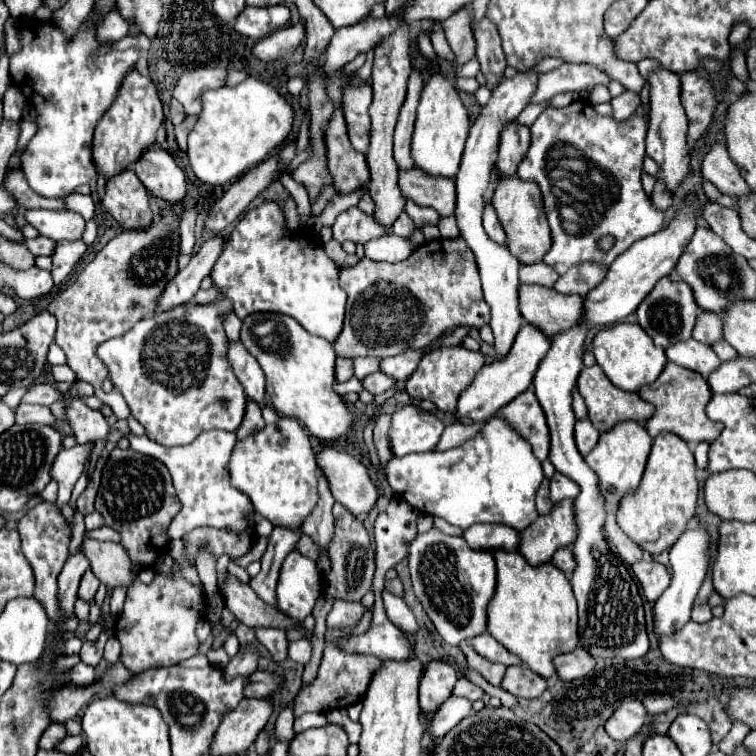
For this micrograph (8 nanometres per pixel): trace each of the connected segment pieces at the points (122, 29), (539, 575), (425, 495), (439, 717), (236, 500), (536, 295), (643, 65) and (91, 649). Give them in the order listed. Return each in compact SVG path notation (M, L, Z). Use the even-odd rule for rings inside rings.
M109 13L97 29L97 39L101 43L115 43L127 35L127 21L117 13Z
M495 551L497 591L489 603L487 631L531 671L551 679L555 675L553 657L569 653L579 641L577 601L567 575L553 563L533 567L519 551Z
M503 417L487 419L481 431L457 449L393 457L385 465L385 473L391 489L411 507L443 517L461 529L473 523L503 523L523 531L539 517L535 497L543 483L541 461Z
M451 695L449 699L445 699L445 703L433 713L433 717L429 719L429 727L427 733L433 739L441 739L445 733L449 733L461 719L465 719L471 713L471 701L465 697L457 697Z
M205 431L193 443L185 447L169 447L169 449L151 441L147 435L127 433L127 439L133 451L159 459L173 477L173 487L181 501L181 511L169 525L167 535L171 541L185 537L185 533L191 531L193 527L215 527L215 529L219 527L237 533L245 533L253 529L255 511L249 497L233 489L229 483L227 465L229 465L229 453L233 451L235 445L235 433Z
M519 285L519 311L525 323L553 337L577 323L583 313L583 297L561 295L541 285Z
M644 59L637 63L637 67L639 70L639 73L642 75L644 79L648 79L649 75L655 71L655 69L658 69L661 67L659 62L655 61L654 59Z
M105 627L95 643L85 641L83 647L81 647L81 651L79 651L81 661L83 661L83 663L89 663L91 667L95 667L95 665L101 661L101 657L103 657L103 647L105 647L105 643L107 643L107 639L109 639L111 635L113 635L113 629L107 629L107 627Z

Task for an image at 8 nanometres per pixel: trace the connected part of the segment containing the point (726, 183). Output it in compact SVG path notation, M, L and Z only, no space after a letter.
M713 143L709 151L703 157L701 173L705 179L709 179L721 193L739 197L751 193L749 187L745 185L745 179L741 177L735 161L731 161L727 149L723 143Z

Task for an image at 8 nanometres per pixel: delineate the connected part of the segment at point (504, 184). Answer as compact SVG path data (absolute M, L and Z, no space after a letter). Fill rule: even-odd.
M501 177L499 187L493 195L493 205L499 215L499 221L507 235L507 247L509 251L521 261L521 263L539 263L545 253L551 249L551 231L547 225L547 217L543 211L543 197L535 183L523 181L519 177L505 179Z

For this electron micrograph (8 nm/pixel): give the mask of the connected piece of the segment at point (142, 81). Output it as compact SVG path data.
M137 69L129 71L115 103L109 107L95 129L93 163L97 165L97 171L105 179L111 179L117 173L129 169L135 161L141 159L141 153L155 143L155 133L163 121L163 109L153 81L149 77L143 77Z

